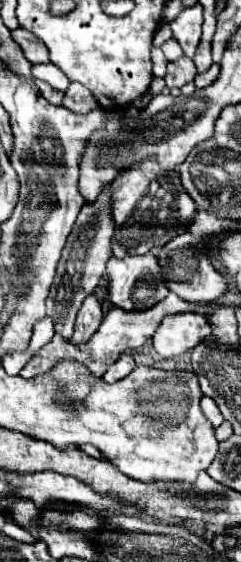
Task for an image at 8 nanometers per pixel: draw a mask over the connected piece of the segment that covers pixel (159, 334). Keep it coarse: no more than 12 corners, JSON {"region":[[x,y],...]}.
{"region":[[198,313],[166,315],[152,335],[162,357],[192,351],[208,337]]}

